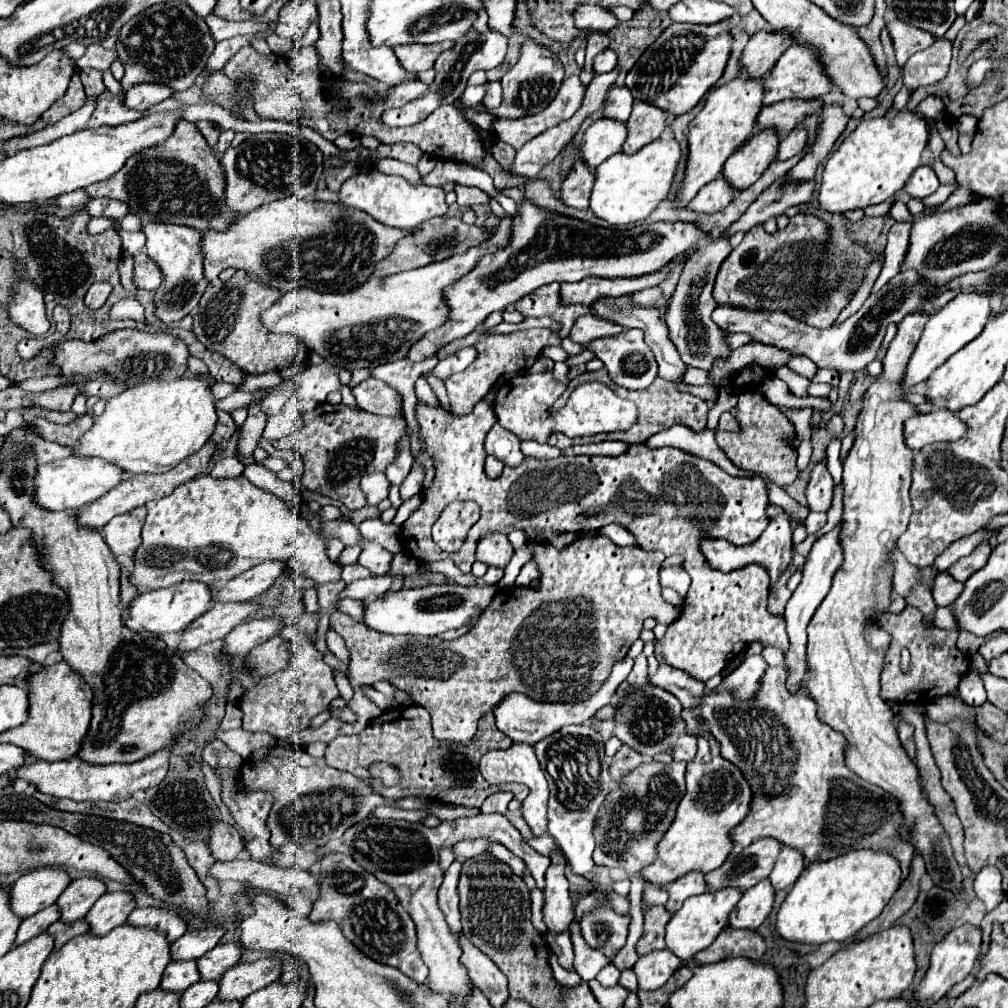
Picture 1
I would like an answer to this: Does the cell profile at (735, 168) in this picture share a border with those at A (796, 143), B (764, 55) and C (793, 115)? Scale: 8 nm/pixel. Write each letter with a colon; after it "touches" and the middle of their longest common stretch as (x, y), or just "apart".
A: touches (776, 148)
B: apart
C: touches (770, 130)

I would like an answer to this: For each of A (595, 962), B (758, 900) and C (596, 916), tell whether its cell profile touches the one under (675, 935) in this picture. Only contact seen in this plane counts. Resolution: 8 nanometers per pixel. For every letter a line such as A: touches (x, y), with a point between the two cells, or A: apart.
A: apart
B: touches (733, 909)
C: apart

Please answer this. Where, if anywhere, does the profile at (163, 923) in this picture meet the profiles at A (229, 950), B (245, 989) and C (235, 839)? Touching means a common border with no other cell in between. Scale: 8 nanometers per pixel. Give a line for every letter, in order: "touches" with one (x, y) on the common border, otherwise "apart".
A: apart
B: apart
C: apart

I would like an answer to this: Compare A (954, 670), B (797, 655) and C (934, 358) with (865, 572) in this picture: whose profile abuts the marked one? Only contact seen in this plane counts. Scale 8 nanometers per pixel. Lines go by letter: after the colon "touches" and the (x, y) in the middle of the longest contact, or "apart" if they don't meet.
A: touches (883, 654)
B: touches (824, 597)
C: touches (911, 353)

